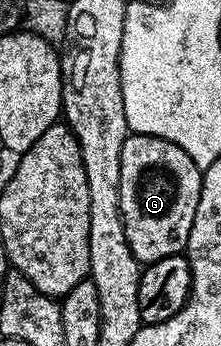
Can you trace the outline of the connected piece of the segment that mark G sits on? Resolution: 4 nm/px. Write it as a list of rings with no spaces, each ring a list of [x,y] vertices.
[[[130,134],[123,142],[119,174],[119,210],[131,254],[135,254],[135,258],[142,265],[153,264],[159,258],[182,255],[189,246],[203,175],[202,169],[197,168],[195,162],[191,162],[191,154],[187,154],[187,150],[183,150],[175,142],[167,142],[163,138]]]

